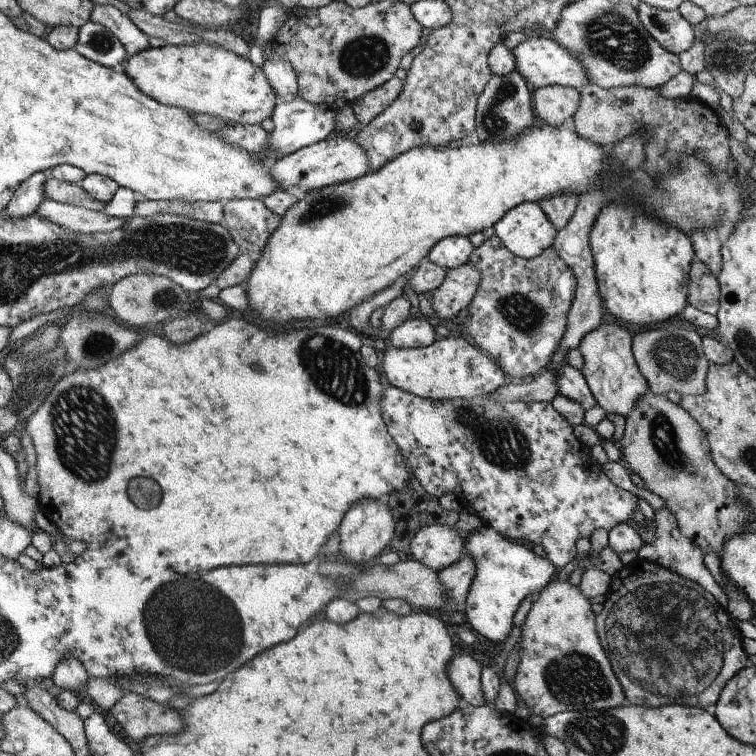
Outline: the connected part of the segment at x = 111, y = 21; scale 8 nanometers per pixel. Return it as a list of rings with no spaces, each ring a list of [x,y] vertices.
[[[94,4],[91,21],[113,32],[124,45],[128,56],[150,47],[148,37],[130,20],[130,17],[113,5]]]

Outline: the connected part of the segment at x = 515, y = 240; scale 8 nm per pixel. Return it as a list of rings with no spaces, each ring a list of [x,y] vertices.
[[[526,201],[511,208],[493,227],[503,245],[525,259],[552,247],[558,231],[538,203]]]

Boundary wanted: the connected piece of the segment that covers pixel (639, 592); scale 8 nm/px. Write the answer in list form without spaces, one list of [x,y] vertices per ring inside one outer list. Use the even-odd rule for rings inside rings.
[[[636,559],[626,565],[621,570],[611,576],[609,593],[603,602],[603,609],[595,615],[597,633],[600,636],[602,650],[605,650],[606,656],[610,659],[610,666],[621,684],[627,704],[644,705],[649,707],[659,707],[668,703],[681,703],[686,706],[702,707],[703,709],[712,709],[718,702],[720,693],[726,683],[739,671],[747,666],[748,654],[744,651],[743,635],[736,624],[736,620],[730,616],[727,609],[708,592],[704,590],[697,582],[681,577],[678,573],[665,569],[659,564],[647,561],[646,559]]]

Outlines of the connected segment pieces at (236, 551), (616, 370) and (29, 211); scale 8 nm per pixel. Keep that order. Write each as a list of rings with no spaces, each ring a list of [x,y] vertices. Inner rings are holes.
[[[230,318],[225,320],[223,323],[218,323],[212,330],[206,334],[201,334],[196,337],[190,344],[172,344],[168,342],[166,338],[156,335],[147,335],[144,340],[138,343],[138,346],[134,346],[134,350],[128,349],[122,354],[122,358],[118,358],[114,364],[108,362],[104,364],[104,368],[100,370],[76,370],[74,374],[70,376],[63,376],[62,380],[56,384],[54,390],[45,398],[45,401],[40,404],[38,410],[33,412],[27,420],[24,422],[24,428],[32,442],[34,444],[34,450],[36,450],[36,472],[38,472],[38,486],[40,491],[38,492],[37,501],[39,504],[39,510],[50,517],[51,521],[57,526],[58,530],[62,531],[68,538],[73,540],[82,540],[86,542],[88,552],[94,552],[98,548],[104,548],[108,546],[110,542],[116,544],[116,550],[118,554],[126,554],[126,534],[130,538],[130,542],[136,540],[136,544],[148,544],[152,546],[152,550],[156,550],[158,554],[161,554],[168,560],[169,567],[178,573],[178,576],[187,576],[182,574],[189,574],[190,578],[197,574],[190,574],[190,572],[196,572],[196,570],[214,570],[214,568],[220,568],[220,566],[232,566],[232,564],[295,564],[304,565],[314,557],[321,556],[321,546],[325,544],[328,537],[334,530],[336,530],[342,522],[344,513],[356,502],[363,498],[373,499],[388,499],[396,491],[404,491],[405,486],[410,484],[413,480],[411,469],[405,462],[404,456],[399,450],[399,446],[393,441],[390,433],[387,431],[386,423],[383,421],[381,401],[383,390],[385,389],[385,380],[380,372],[379,368],[368,367],[366,363],[360,358],[360,348],[362,348],[361,336],[358,332],[354,333],[344,328],[335,328],[330,324],[324,324],[323,322],[312,322],[310,319],[310,326],[302,326],[300,330],[293,328],[290,332],[272,332],[274,329],[262,329],[258,324],[252,324],[247,322],[244,318]],[[112,420],[114,420],[114,480],[120,480],[120,482],[114,482],[112,484]]]
[[[600,324],[582,337],[578,348],[583,358],[582,374],[595,401],[606,412],[625,416],[635,402],[649,390],[647,380],[637,367],[632,352],[633,337],[626,327],[618,324]]]
[[[36,173],[26,180],[10,199],[4,210],[4,218],[19,219],[34,215],[40,203],[46,198],[44,183],[49,173]]]

